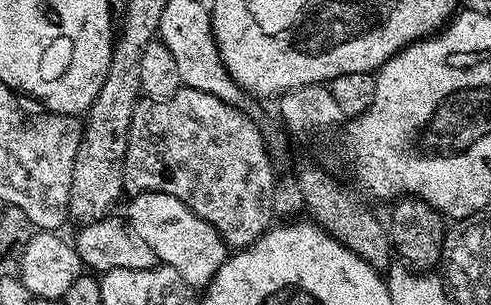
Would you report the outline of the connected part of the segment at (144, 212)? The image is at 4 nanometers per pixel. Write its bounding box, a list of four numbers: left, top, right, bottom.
[125,192,228,288]

